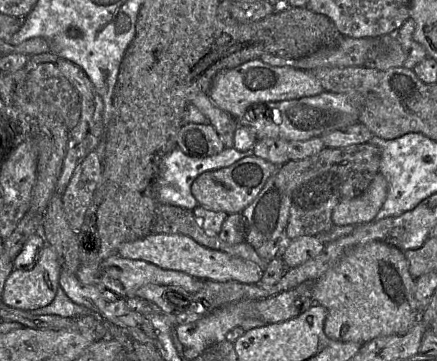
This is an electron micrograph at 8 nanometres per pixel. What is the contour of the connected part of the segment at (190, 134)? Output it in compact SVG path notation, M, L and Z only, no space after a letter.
M184 123L178 131L176 145L186 155L197 158L214 156L225 149L215 128L209 123Z

